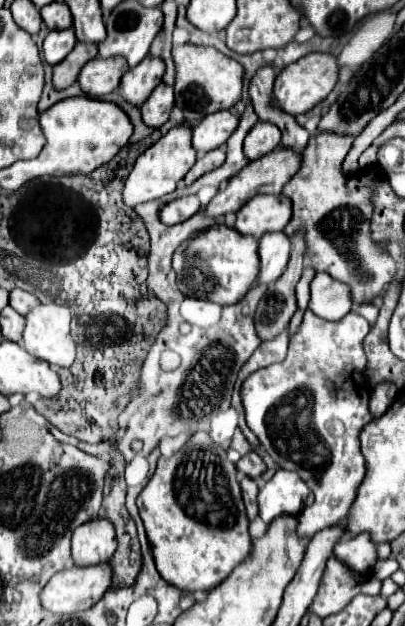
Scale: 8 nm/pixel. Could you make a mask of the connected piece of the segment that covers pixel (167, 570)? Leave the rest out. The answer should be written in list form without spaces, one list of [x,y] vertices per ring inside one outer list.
[[[205,431],[193,433],[173,457],[159,457],[153,477],[137,497],[137,507],[159,573],[179,589],[211,591],[251,551],[237,469]]]

